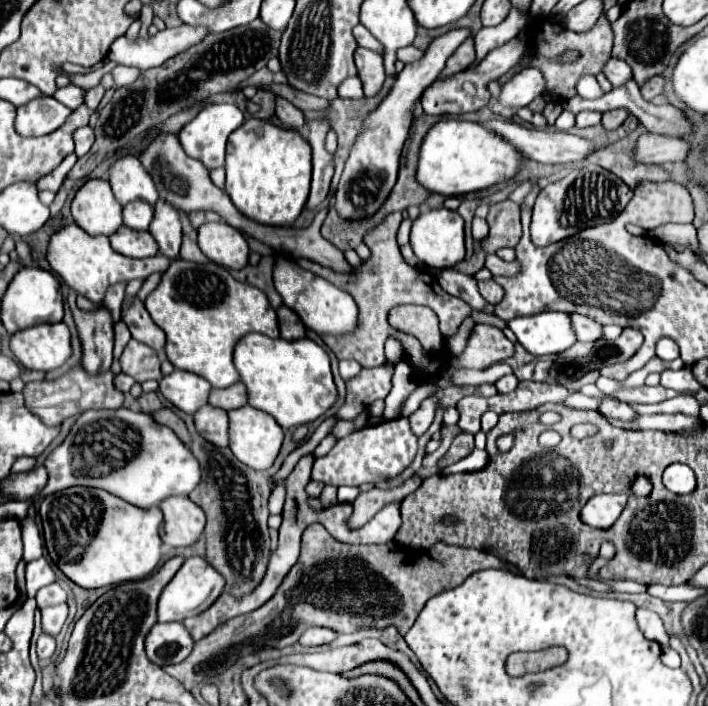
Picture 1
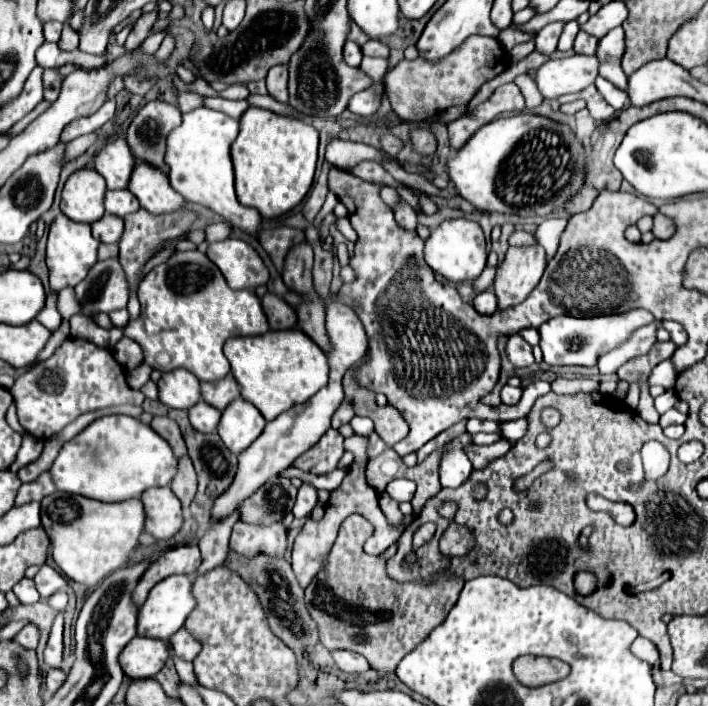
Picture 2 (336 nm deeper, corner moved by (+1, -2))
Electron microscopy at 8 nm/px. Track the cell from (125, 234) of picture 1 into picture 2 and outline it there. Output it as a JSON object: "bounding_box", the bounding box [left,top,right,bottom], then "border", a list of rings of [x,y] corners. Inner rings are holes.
{"bounding_box":[92,214,124,244],"border":[[[104,214],[102,220],[92,224],[92,234],[104,244],[116,244],[124,232],[124,220],[112,214]]]}

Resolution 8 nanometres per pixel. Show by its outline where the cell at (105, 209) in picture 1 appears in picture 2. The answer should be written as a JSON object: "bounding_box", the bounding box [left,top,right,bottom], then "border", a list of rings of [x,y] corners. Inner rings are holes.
{"bounding_box":[60,170,106,224],"border":[[[76,170],[62,188],[60,210],[74,222],[92,224],[106,214],[104,210],[106,182],[96,170]]]}

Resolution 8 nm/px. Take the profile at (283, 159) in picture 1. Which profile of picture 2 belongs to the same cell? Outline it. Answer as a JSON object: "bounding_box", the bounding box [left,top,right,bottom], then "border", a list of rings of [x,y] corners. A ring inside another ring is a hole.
{"bounding_box":[232,106,318,218],"border":[[[250,106],[240,118],[240,134],[232,144],[236,196],[242,206],[256,208],[262,218],[278,218],[298,206],[312,186],[318,158],[318,130],[304,120],[278,116]]]}

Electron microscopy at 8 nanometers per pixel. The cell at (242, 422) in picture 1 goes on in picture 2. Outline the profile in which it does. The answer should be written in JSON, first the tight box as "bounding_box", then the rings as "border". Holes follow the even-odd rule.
{"bounding_box":[218,398,266,454],"border":[[[238,398],[222,412],[218,434],[230,452],[240,454],[262,434],[264,426],[266,420],[260,416],[260,410],[244,398]]]}

